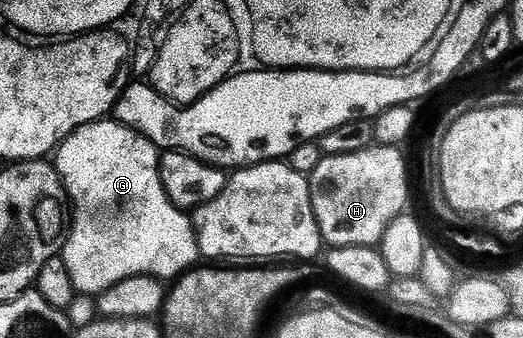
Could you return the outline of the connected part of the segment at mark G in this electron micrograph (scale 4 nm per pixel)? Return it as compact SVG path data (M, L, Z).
M113 120L93 122L72 132L58 145L52 165L62 177L72 207L72 221L60 257L79 295L100 295L117 282L141 274L149 274L159 280L174 280L187 273L197 263L194 261L199 261L198 235L191 215L172 204L166 195L159 147L149 142L143 134Z

